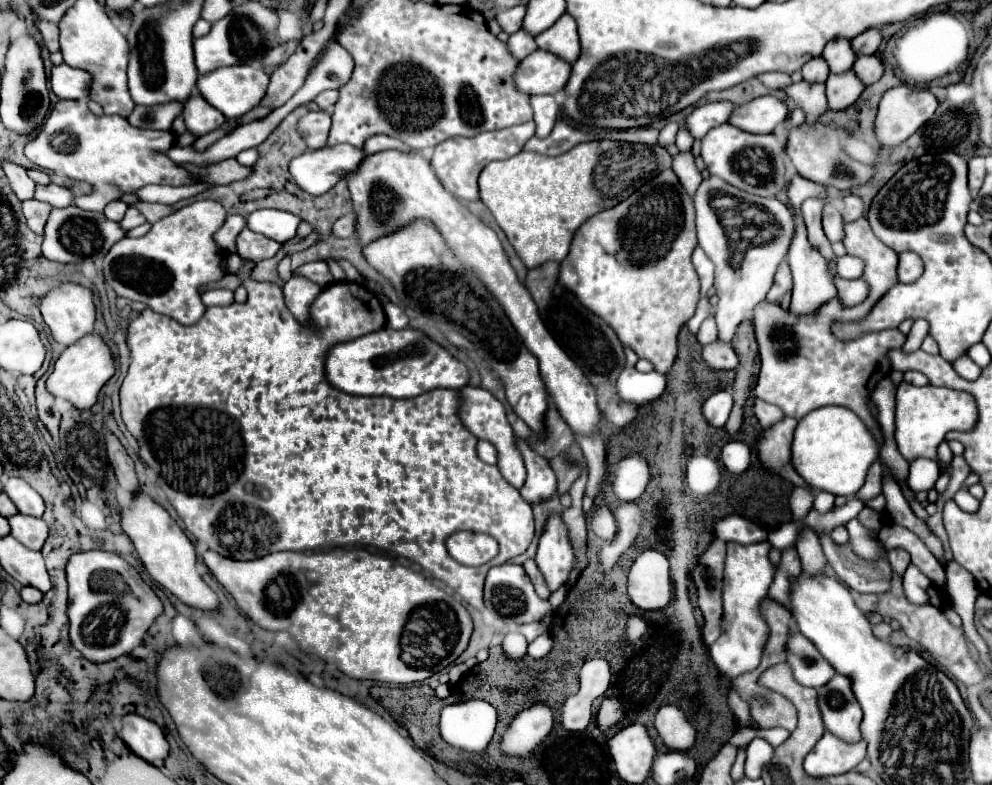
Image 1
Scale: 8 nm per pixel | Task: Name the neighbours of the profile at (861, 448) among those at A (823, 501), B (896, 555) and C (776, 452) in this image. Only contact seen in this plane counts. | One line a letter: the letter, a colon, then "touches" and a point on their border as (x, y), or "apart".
A: touches (826, 490)
B: apart
C: touches (791, 459)

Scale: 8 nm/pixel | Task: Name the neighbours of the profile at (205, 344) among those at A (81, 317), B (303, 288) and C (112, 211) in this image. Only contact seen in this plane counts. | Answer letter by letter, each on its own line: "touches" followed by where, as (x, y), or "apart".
A: apart
B: touches (291, 312)
C: apart

